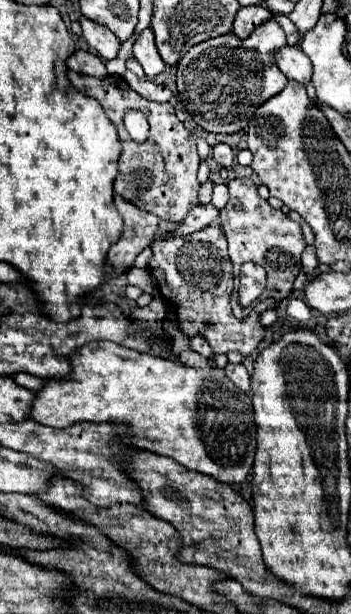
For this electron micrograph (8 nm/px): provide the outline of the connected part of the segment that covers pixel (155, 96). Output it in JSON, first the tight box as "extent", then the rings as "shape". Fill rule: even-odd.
{"extent":[126,71,172,103],"shape":[[[126,71],[126,81],[128,81],[128,85],[130,85],[138,95],[142,95],[142,97],[148,99],[148,101],[166,103],[166,101],[170,101],[170,97],[172,97],[172,91],[170,91],[168,87],[156,85],[156,83],[152,83],[150,79],[138,79],[132,71]]]}

